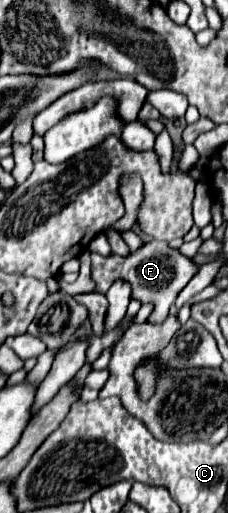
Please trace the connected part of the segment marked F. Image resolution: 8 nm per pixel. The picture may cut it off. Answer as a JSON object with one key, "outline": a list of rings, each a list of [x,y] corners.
{"outline":[[[158,240],[142,244],[136,252],[130,252],[128,256],[111,254],[103,257],[92,252],[92,280],[96,284],[96,290],[104,294],[112,282],[117,279],[126,280],[132,286],[134,300],[138,300],[140,304],[154,304],[154,310],[148,316],[148,322],[152,324],[160,324],[162,320],[166,320],[168,310],[174,304],[176,296],[190,282],[194,272],[198,272],[198,268],[200,266],[192,258],[184,256],[180,250],[170,248],[166,242],[158,242]]]}

